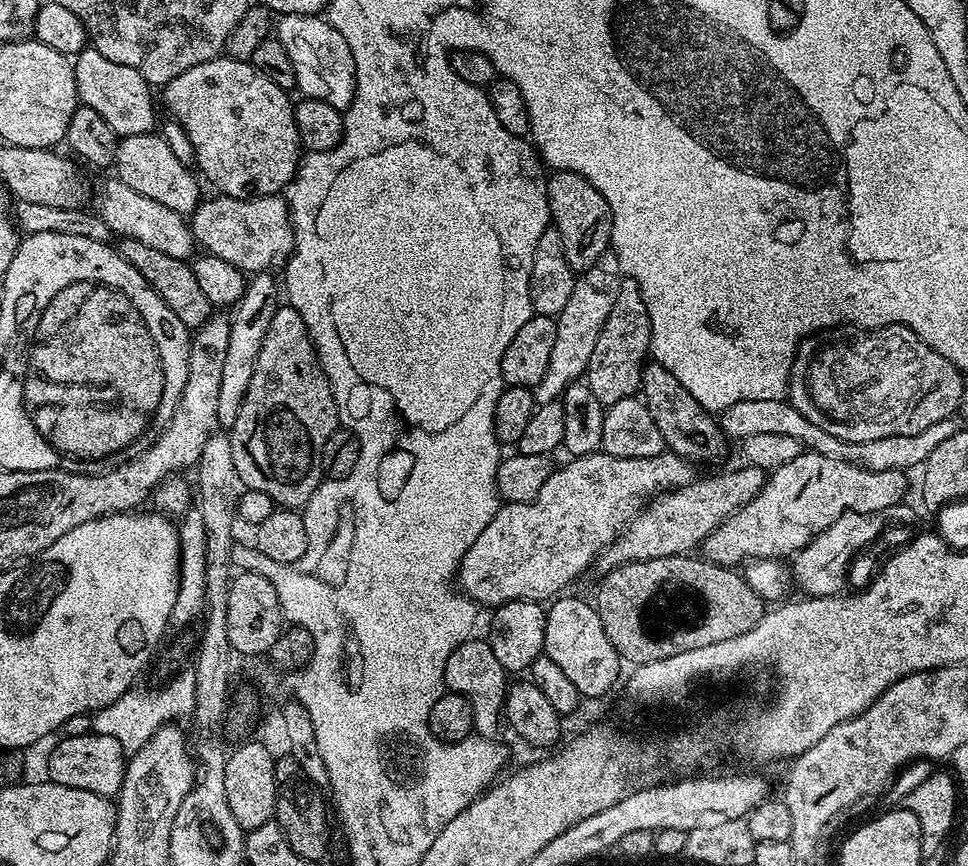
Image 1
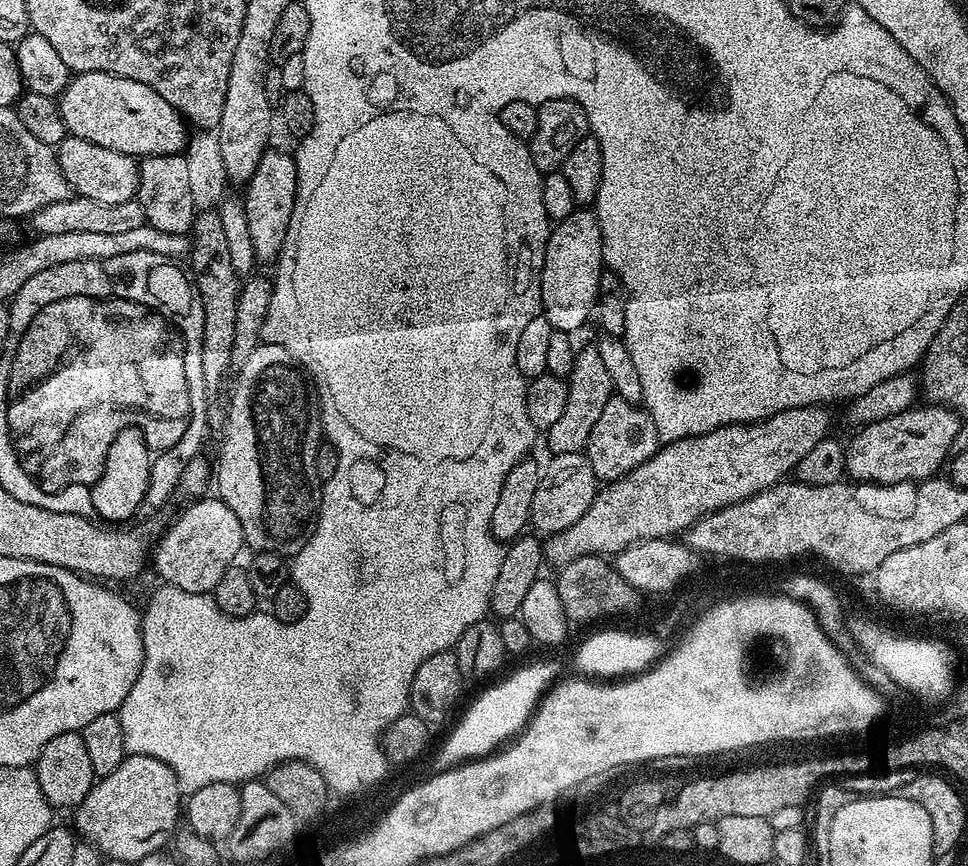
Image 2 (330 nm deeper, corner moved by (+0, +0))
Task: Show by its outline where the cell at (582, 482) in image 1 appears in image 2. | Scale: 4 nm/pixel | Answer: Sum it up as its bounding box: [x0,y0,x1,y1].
[547,404,832,566]

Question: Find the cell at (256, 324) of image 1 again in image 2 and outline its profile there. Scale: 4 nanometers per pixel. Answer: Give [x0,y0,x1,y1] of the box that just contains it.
[242,150,296,265]

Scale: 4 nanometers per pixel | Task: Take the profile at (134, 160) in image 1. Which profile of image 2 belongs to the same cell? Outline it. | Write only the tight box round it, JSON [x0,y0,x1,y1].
[56,135,140,204]

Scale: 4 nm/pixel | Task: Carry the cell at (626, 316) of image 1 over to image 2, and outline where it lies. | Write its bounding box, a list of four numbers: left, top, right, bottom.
[546,346,614,455]

